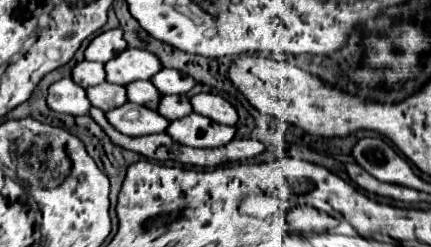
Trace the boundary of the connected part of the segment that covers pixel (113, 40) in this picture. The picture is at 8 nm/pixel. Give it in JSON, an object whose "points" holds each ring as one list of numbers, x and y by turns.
{"points":[[110,29,110,31,104,31,92,39,92,43,86,49,86,59,108,63,112,57,122,53,126,47,128,45,124,41,124,31,122,29]]}

